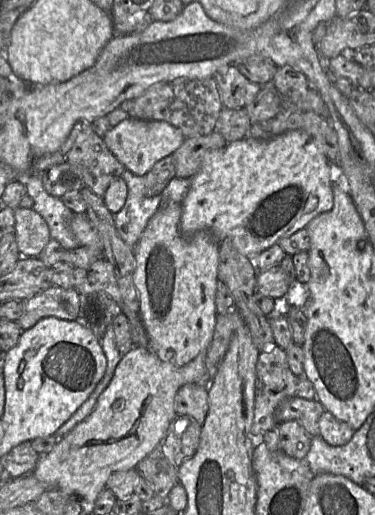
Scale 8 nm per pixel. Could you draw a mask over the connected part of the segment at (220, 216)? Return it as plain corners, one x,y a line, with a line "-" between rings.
290,130
269,140
247,136
204,156
181,204
180,232
184,236
205,230
219,243
229,239
243,256
255,259
280,239
306,228
313,218
333,208
331,164
317,142
303,130

